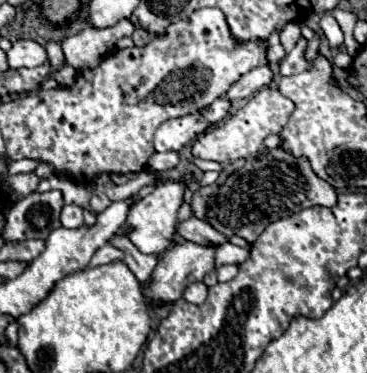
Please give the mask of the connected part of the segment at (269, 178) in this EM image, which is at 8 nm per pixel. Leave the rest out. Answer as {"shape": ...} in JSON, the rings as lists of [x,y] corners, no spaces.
{"shape":[[[263,148],[257,154],[235,160],[227,164],[217,182],[199,188],[193,194],[193,214],[205,222],[209,222],[215,230],[219,230],[225,238],[237,234],[245,238],[249,244],[257,240],[257,236],[265,230],[267,224],[287,218],[309,206],[335,206],[337,194],[325,180],[319,180],[315,172],[311,172],[311,164],[307,160],[299,160],[291,156],[285,148]]]}

